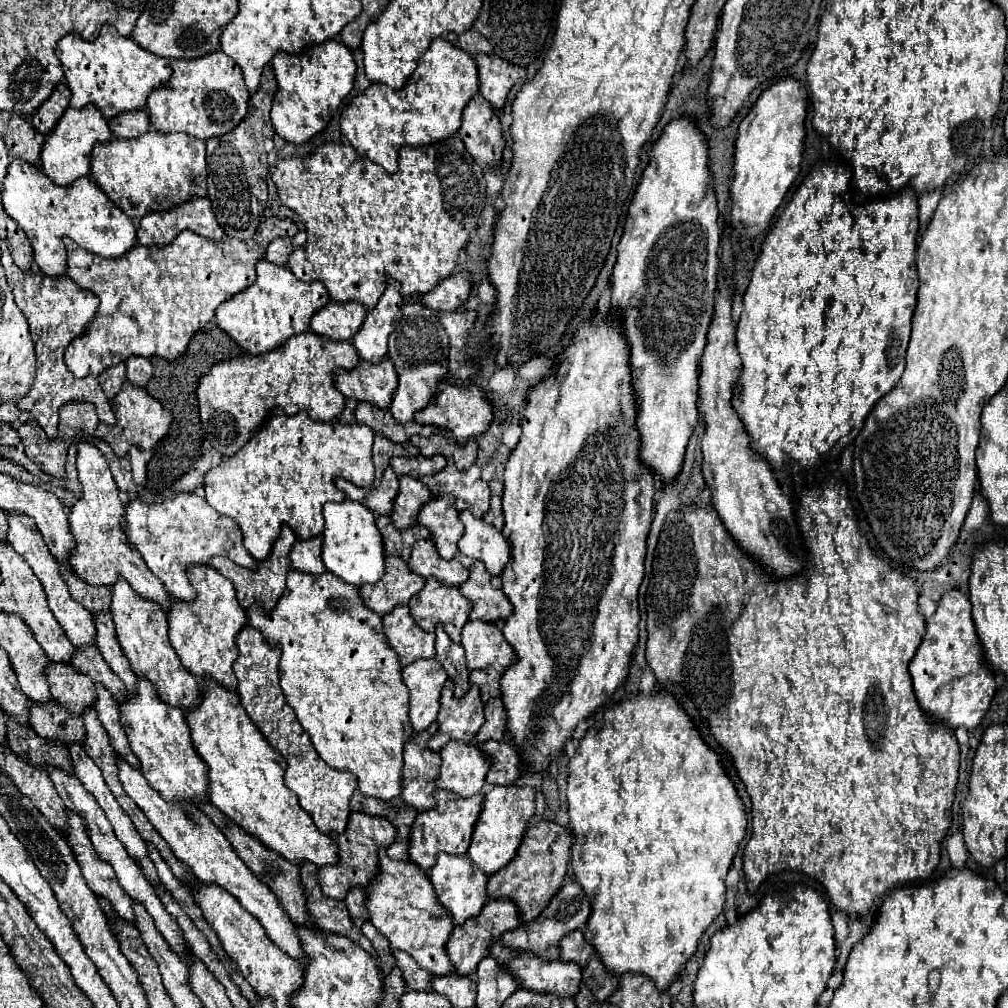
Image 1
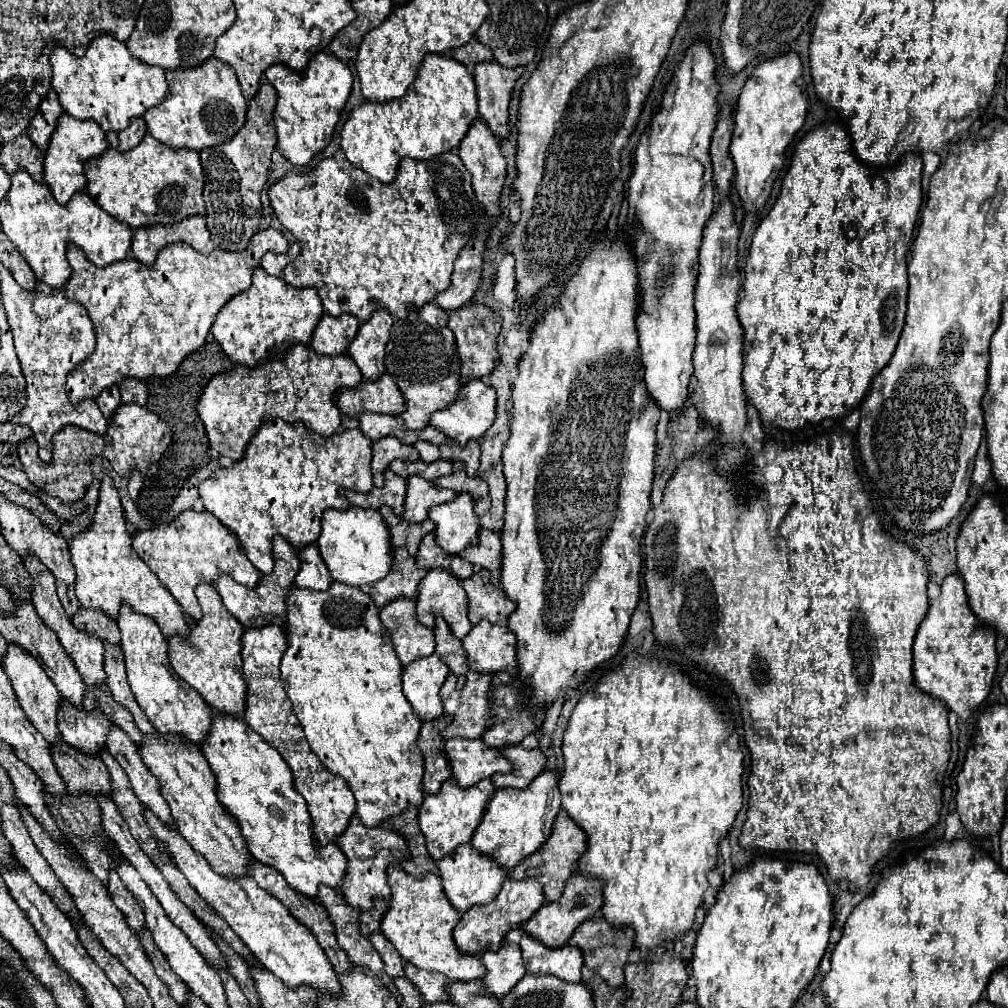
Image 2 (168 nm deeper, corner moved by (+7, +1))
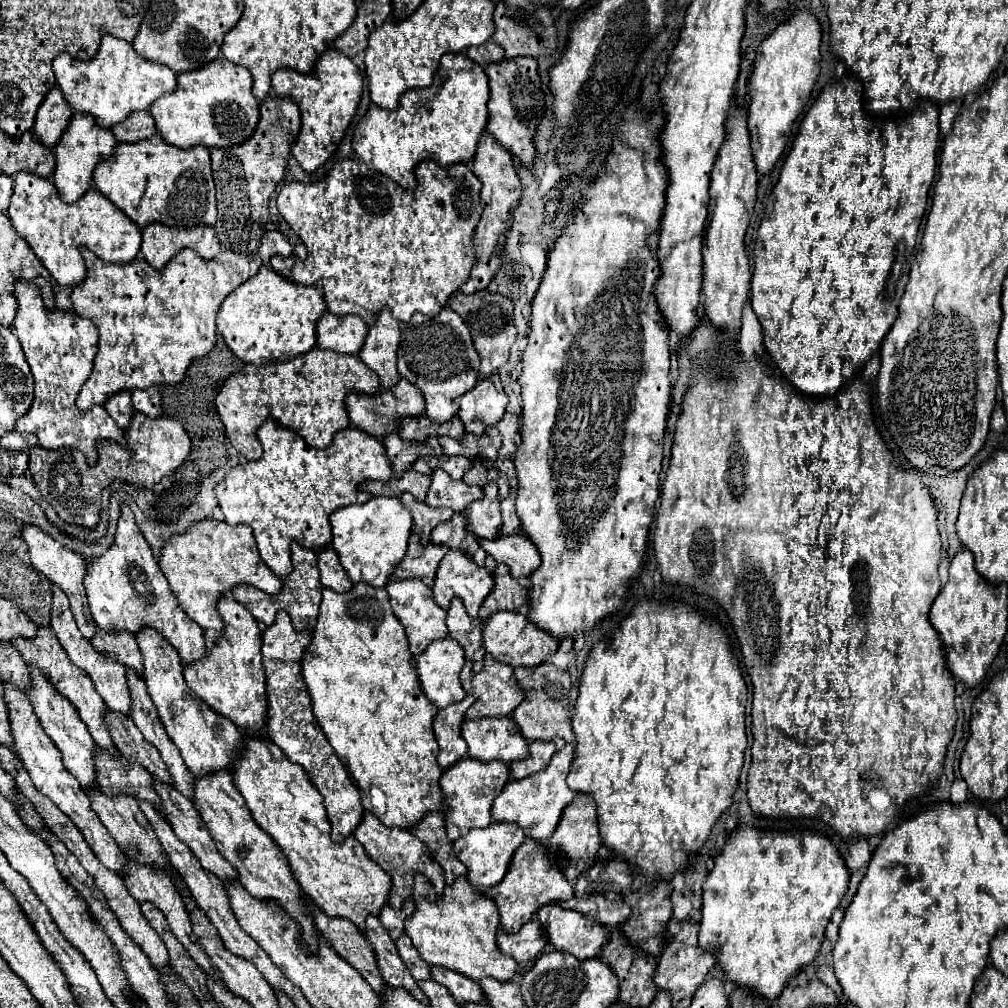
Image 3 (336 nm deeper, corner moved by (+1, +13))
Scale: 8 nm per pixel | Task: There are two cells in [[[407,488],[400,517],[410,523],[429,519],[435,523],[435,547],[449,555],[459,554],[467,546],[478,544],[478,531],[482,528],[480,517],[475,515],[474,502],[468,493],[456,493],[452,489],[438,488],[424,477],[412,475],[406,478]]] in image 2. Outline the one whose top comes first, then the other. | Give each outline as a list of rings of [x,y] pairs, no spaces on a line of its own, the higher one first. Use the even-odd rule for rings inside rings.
[[[412,475],[406,478],[407,488],[400,517],[410,523],[421,523],[428,519],[433,506],[454,499],[458,493],[448,488],[438,488],[424,477]]]
[[[458,493],[451,501],[433,506],[429,510],[428,519],[435,523],[435,547],[441,548],[444,553],[459,554],[467,546],[478,544],[478,531],[482,526],[480,517],[475,515],[474,502],[468,493]]]

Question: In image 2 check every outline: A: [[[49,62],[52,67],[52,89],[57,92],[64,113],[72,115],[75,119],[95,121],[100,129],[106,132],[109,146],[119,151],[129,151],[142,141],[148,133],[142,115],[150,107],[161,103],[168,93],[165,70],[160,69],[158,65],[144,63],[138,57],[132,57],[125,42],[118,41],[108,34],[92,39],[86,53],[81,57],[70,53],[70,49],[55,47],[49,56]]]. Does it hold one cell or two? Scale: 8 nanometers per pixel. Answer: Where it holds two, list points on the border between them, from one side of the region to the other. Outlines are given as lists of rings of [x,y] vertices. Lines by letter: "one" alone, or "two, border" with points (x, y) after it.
A: two, border (141, 117), (135, 116), (125, 128), (120, 130), (111, 129), (106, 132)

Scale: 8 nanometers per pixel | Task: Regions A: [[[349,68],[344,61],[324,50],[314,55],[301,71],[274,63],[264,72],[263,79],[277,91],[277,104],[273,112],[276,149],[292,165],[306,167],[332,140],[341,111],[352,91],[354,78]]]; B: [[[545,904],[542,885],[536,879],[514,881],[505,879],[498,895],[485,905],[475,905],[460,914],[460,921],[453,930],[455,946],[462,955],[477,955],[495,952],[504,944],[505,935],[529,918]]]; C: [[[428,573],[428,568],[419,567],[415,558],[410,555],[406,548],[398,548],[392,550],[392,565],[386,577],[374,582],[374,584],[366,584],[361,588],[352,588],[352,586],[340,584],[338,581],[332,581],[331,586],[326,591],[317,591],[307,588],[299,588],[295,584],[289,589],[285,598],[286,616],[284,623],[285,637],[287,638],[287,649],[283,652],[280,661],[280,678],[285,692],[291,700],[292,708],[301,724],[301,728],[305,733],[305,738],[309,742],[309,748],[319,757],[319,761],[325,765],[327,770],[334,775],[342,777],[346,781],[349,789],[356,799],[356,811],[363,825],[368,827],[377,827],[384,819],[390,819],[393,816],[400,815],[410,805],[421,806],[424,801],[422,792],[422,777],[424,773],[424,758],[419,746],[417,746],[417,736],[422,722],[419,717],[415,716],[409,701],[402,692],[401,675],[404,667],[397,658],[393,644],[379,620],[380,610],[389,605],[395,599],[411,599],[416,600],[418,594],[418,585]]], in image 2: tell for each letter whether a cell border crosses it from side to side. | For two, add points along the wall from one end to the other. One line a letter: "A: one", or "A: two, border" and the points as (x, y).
A: one
B: one
C: two, border (359, 588), (371, 599), (380, 609)

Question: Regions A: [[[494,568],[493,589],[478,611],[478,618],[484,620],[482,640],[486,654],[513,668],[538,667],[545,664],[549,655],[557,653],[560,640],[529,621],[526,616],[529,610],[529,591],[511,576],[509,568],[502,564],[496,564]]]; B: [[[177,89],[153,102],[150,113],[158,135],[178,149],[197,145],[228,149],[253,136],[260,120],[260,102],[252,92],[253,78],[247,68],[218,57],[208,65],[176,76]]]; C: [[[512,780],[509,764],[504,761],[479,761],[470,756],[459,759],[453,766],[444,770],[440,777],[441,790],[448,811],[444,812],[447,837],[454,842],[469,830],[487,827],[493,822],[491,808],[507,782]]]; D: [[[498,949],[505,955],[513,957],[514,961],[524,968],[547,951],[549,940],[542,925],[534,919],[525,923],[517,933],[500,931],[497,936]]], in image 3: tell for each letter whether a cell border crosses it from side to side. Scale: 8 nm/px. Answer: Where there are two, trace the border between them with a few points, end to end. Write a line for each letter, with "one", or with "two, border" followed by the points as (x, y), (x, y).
A: two, border (525, 613), (523, 611), (500, 610), (493, 612), (484, 620)
B: one
C: one
D: one

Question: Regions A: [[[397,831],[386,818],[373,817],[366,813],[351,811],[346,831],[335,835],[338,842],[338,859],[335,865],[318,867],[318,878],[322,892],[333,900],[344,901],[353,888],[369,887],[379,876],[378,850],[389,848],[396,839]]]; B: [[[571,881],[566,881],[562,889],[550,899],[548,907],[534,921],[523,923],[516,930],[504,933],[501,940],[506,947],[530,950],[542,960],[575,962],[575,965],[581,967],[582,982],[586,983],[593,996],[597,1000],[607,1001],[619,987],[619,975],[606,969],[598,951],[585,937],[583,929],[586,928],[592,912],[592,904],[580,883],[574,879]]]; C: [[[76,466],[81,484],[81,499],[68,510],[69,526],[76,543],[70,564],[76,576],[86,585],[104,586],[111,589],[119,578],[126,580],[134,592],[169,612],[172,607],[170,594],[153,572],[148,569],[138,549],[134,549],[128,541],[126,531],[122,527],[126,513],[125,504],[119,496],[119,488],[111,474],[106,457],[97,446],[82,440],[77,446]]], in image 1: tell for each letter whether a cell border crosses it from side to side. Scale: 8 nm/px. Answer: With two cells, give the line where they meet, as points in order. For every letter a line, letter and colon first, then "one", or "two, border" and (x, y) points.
A: one
B: two, border (582, 929), (578, 928), (570, 931), (559, 942), (559, 959)
C: one

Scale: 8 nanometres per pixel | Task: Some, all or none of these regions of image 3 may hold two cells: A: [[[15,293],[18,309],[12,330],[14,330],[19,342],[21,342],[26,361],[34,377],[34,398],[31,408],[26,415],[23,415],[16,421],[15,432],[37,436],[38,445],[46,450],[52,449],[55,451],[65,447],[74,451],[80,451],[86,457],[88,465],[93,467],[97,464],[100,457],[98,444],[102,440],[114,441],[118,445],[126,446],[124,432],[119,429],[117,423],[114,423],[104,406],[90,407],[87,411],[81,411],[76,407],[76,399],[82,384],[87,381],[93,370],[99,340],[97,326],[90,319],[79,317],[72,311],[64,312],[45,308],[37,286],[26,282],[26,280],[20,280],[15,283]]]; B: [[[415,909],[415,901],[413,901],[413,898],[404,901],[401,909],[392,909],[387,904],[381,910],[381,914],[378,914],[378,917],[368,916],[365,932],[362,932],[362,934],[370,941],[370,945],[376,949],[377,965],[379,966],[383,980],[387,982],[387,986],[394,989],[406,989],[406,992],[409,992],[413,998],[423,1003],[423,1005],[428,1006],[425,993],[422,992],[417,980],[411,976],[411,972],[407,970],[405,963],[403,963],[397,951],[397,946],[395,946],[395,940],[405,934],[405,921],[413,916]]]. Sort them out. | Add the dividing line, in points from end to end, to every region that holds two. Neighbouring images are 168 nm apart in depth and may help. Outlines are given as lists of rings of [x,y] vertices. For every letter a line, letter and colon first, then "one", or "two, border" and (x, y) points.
A: one
B: two, border (378, 917), (382, 926), (394, 940)

